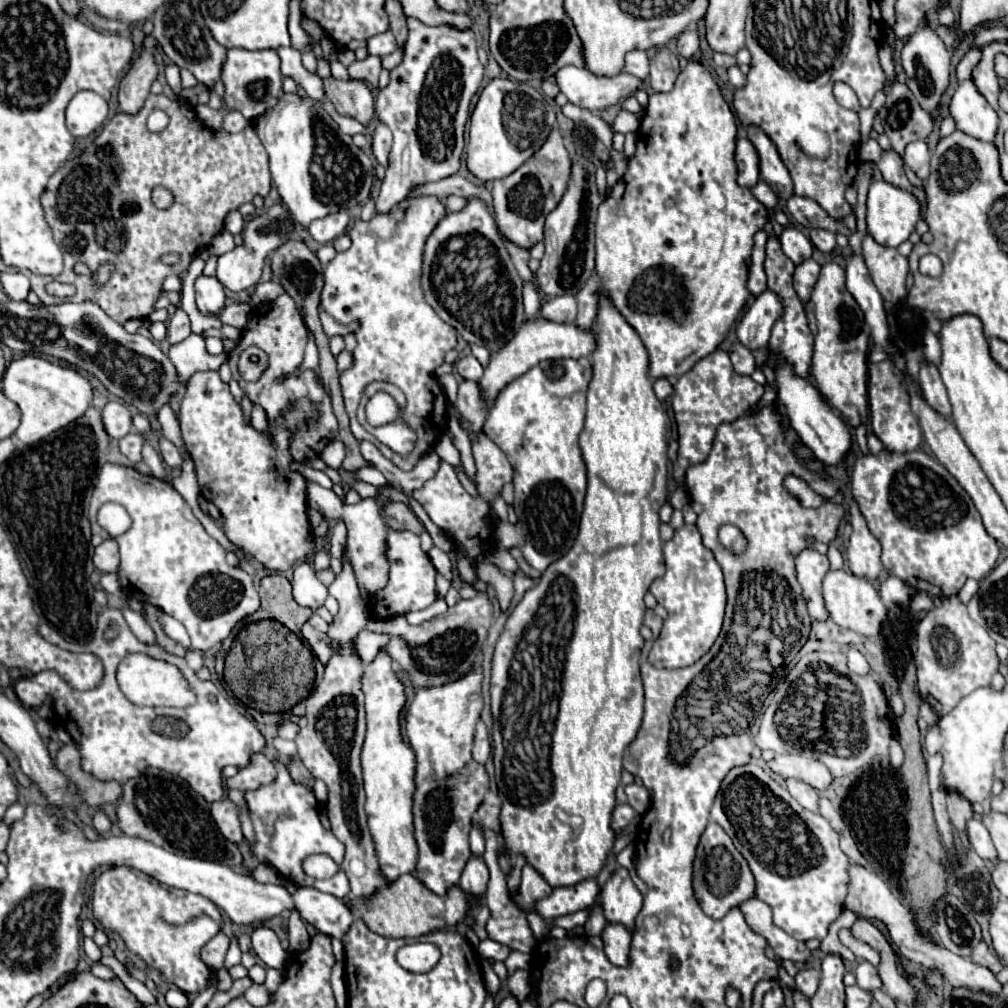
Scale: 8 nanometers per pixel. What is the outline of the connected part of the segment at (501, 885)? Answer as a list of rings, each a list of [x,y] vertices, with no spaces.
[[[483,830],[485,832],[485,838],[487,838],[487,850],[483,854],[485,862],[487,862],[487,868],[489,868],[489,884],[487,884],[487,892],[485,892],[485,906],[489,908],[491,916],[489,916],[489,922],[487,922],[487,932],[489,932],[489,938],[495,940],[495,942],[501,942],[501,944],[507,944],[511,950],[519,950],[519,952],[525,952],[525,954],[531,954],[535,944],[537,944],[537,938],[525,918],[525,914],[521,910],[515,910],[515,906],[511,906],[511,898],[507,898],[509,890],[507,890],[507,882],[505,882],[505,874],[501,872],[499,868],[499,850],[501,850],[501,844],[499,844],[499,838],[491,832],[491,830]]]

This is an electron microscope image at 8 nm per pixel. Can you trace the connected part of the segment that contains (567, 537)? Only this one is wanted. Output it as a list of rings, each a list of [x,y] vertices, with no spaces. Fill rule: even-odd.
[[[543,360],[497,394],[483,424],[483,432],[507,454],[515,470],[515,514],[523,538],[521,552],[541,572],[569,552],[579,530],[587,488],[587,470],[579,450],[579,434],[585,422],[585,392],[589,386],[589,378],[583,376],[585,368],[579,360]]]

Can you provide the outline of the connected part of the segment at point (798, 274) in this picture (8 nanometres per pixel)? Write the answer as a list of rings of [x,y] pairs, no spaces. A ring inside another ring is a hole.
[[[809,258],[809,260],[803,260],[801,264],[795,266],[795,274],[793,274],[793,288],[799,296],[801,302],[807,302],[809,296],[811,296],[811,290],[819,278],[819,270],[821,266]]]

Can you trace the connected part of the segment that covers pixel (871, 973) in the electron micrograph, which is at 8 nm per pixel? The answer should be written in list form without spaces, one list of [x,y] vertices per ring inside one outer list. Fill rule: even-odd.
[[[861,960],[857,962],[857,968],[855,968],[855,978],[857,978],[857,984],[863,988],[863,990],[875,990],[875,988],[881,988],[883,984],[879,982],[879,974],[875,970],[873,964]]]

